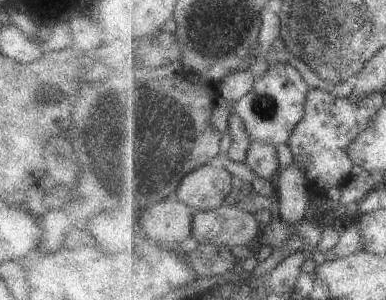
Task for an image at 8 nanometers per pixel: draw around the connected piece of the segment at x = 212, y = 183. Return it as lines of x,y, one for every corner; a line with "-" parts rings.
204,166
184,178
178,188
178,196
200,211
215,209
226,204
233,191
234,174
226,168

